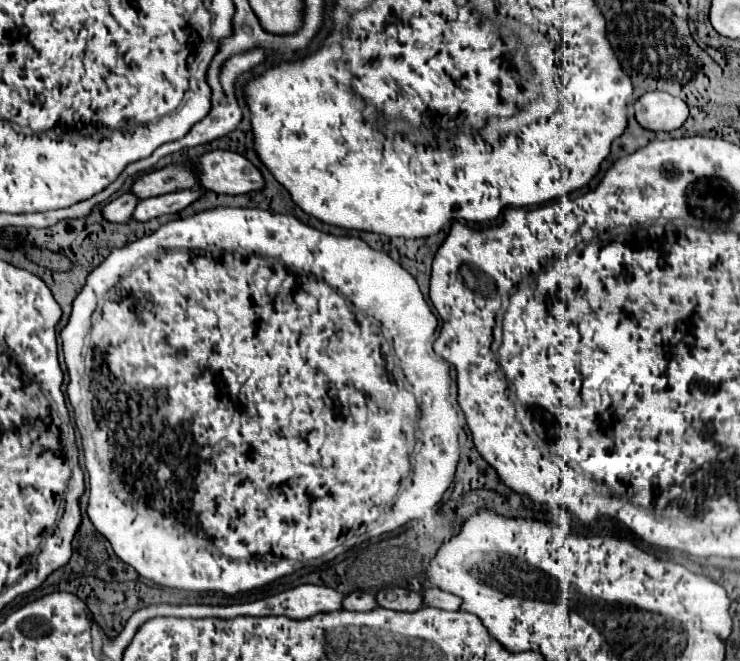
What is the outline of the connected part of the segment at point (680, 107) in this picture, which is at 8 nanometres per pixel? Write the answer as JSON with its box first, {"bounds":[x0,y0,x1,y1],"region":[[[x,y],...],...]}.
{"bounds":[634,92,688,132],"region":[[[648,92],[644,94],[636,104],[634,104],[634,116],[640,122],[640,126],[648,128],[648,130],[656,130],[656,132],[672,132],[676,128],[680,128],[686,118],[688,118],[688,106],[682,98],[674,98],[668,92]]]}

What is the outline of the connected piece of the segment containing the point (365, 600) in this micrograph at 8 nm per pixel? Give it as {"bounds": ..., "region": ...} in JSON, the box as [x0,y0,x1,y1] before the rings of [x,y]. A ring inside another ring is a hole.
{"bounds":[342,592,376,612],"region":[[[352,592],[344,596],[342,608],[356,610],[356,612],[368,612],[376,608],[376,598],[372,598],[372,594],[366,594],[366,592]]]}

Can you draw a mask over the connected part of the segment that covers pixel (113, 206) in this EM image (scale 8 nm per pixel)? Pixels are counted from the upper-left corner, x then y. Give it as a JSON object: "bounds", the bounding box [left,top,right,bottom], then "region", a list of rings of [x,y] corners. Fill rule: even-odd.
{"bounds":[102,192,138,222],"region":[[[126,192],[102,208],[102,218],[106,222],[126,222],[132,218],[132,210],[136,208],[136,204],[138,204],[138,198]]]}

